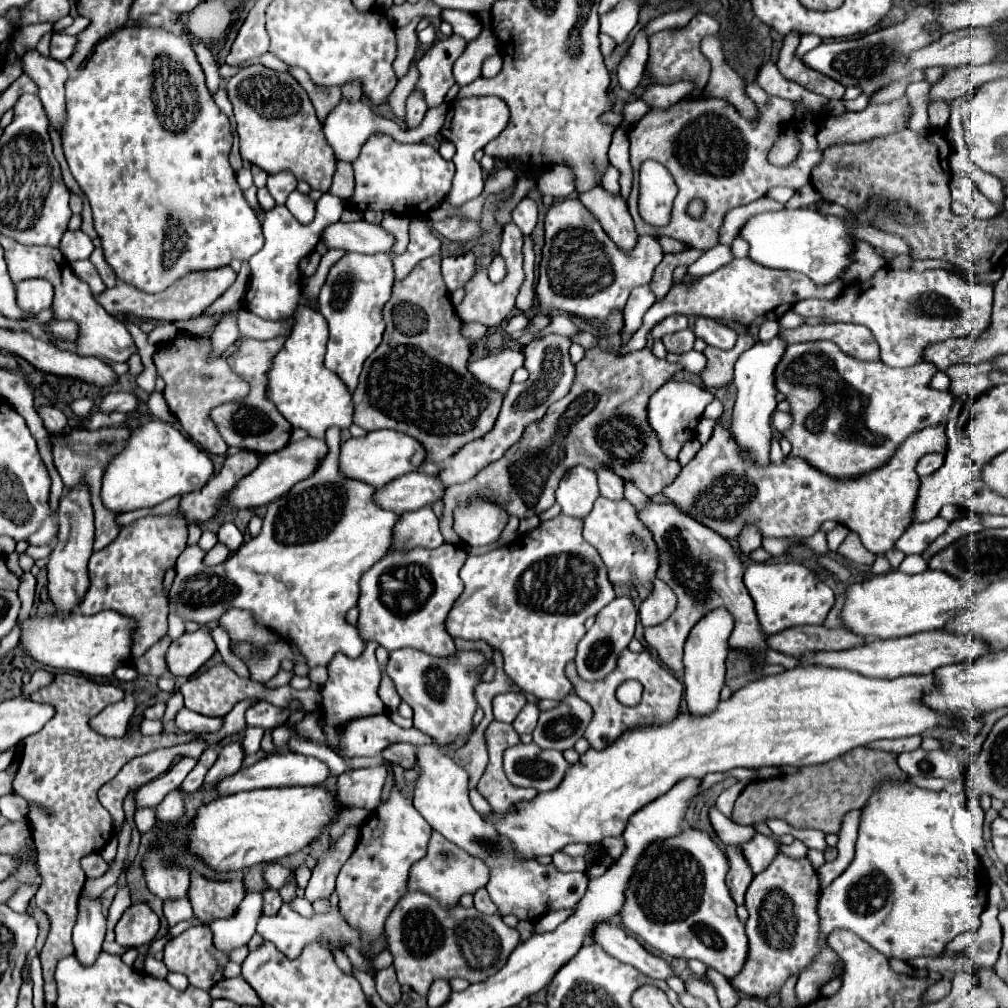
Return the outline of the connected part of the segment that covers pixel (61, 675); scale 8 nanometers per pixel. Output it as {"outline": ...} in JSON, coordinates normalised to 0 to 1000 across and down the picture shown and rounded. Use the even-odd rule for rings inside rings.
{"outline":[[[58,667],[52,679],[40,683],[38,688],[42,696],[56,700],[56,710],[38,728],[32,728],[32,744],[22,744],[20,764],[14,774],[14,786],[26,794],[44,798],[50,804],[50,810],[32,806],[30,821],[38,841],[38,865],[42,869],[42,877],[34,893],[50,909],[52,915],[50,929],[40,944],[40,952],[44,960],[46,994],[54,996],[56,956],[73,944],[71,921],[77,909],[77,893],[85,873],[79,853],[89,845],[99,845],[111,829],[111,812],[99,800],[95,786],[101,778],[111,774],[127,754],[143,750],[159,740],[165,742],[187,736],[196,728],[141,730],[135,724],[135,728],[129,732],[101,732],[89,724],[87,714],[101,706],[107,698],[119,696],[123,687],[111,679],[95,679],[83,671],[73,671],[71,667]]]}

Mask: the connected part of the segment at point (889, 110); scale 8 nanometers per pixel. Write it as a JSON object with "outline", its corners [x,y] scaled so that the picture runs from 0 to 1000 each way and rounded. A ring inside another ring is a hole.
{"outline":[[[899,97],[887,99],[883,103],[871,103],[871,105],[863,103],[855,111],[839,111],[833,117],[823,115],[812,131],[812,147],[817,151],[819,147],[823,147],[827,143],[845,143],[845,141],[865,139],[865,137],[871,137],[871,135],[881,135],[885,131],[899,127],[901,119],[903,119],[903,103],[901,103]]]}

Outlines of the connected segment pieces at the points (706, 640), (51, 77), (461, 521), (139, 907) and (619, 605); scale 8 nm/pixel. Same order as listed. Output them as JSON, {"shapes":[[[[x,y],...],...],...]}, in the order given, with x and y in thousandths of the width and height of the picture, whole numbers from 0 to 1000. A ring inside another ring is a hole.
{"shapes":[[[[712,603],[702,607],[690,621],[687,623],[681,641],[679,641],[679,692],[683,696],[683,704],[690,708],[702,708],[712,698],[712,688],[718,681],[720,669],[720,651],[722,651],[722,633],[728,625],[728,613],[720,603]]],[[[36,50],[26,52],[22,58],[24,71],[38,83],[38,95],[42,99],[44,111],[52,127],[62,133],[65,123],[65,99],[63,99],[63,81],[67,79],[67,69],[62,62],[54,58],[44,58]]],[[[470,494],[450,506],[450,528],[464,542],[482,542],[492,538],[502,520],[502,506],[486,496],[482,498],[480,494]]],[[[131,897],[115,917],[115,935],[121,938],[143,938],[157,927],[159,913],[147,897]]],[[[609,593],[601,603],[597,603],[593,607],[589,621],[581,627],[581,631],[573,639],[571,661],[573,661],[573,671],[577,675],[583,675],[583,677],[597,675],[611,663],[613,651],[617,649],[617,645],[623,643],[623,639],[629,631],[631,613],[633,613],[633,607],[625,593]]]]}

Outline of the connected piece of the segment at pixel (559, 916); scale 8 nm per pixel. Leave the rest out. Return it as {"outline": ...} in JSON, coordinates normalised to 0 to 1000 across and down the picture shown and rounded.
{"outline":[[[569,901],[565,903],[550,903],[538,909],[538,913],[534,913],[530,917],[530,925],[546,925],[550,923],[554,917],[558,917],[562,911],[565,911],[565,907],[569,907]]]}

